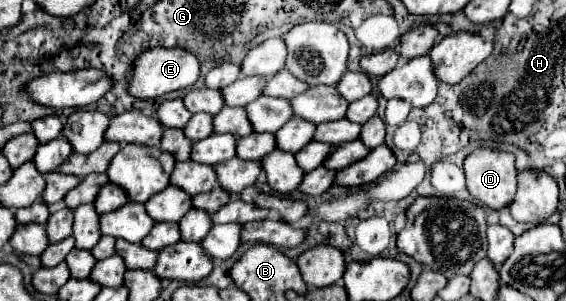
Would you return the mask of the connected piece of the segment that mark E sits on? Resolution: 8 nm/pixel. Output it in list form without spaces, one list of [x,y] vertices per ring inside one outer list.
[[[152,48],[136,58],[128,92],[132,92],[132,96],[136,98],[158,98],[168,92],[194,86],[198,78],[200,78],[200,62],[192,52],[184,48]]]

